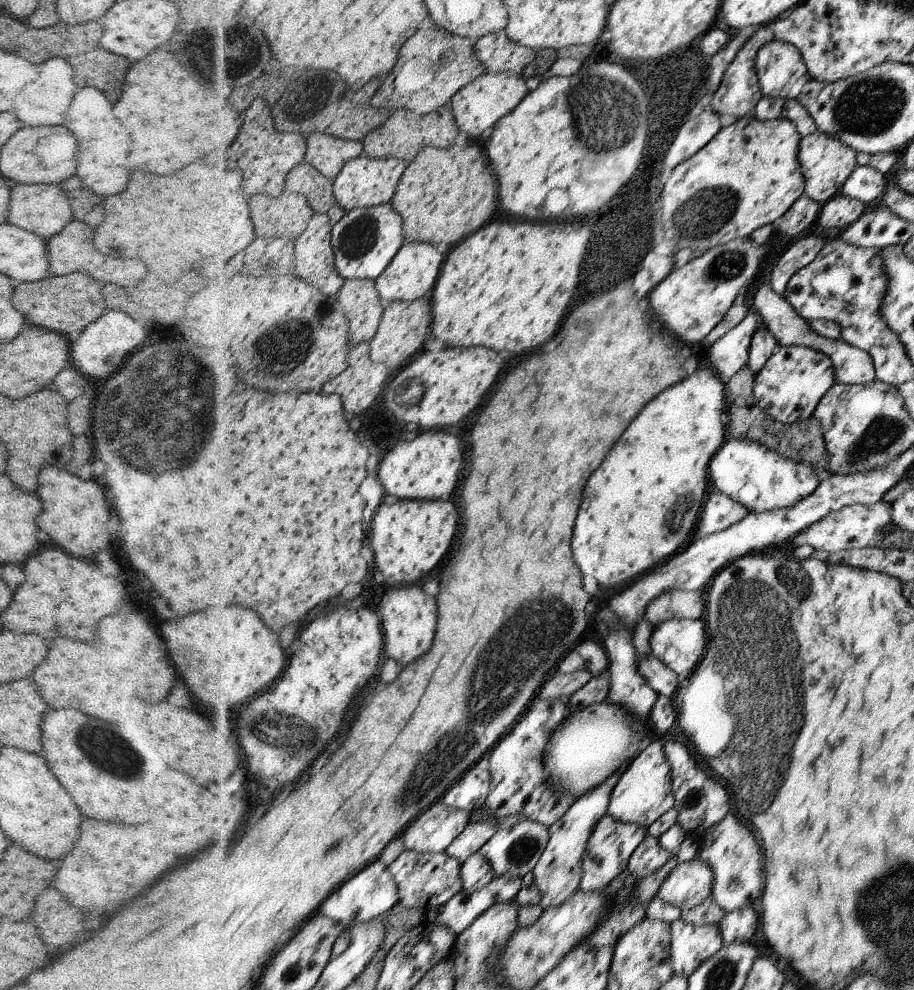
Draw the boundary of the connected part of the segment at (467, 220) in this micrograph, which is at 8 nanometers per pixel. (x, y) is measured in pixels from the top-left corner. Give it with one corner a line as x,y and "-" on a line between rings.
476,146
426,147
422,150
409,163
392,202
404,217
408,242
441,244
449,248
482,228
492,218
499,196
494,171
486,154

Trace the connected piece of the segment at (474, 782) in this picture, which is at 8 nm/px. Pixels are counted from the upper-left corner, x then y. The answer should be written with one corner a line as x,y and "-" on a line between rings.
494,748
486,752
486,756
482,760
476,761
472,768
464,774
464,778
445,794
443,801
448,806
469,812
486,807
485,802
490,794
489,756
492,751

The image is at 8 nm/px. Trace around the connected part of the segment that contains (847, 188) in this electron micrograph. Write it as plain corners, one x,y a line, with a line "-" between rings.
862,165
855,168
850,178
843,184
841,193
863,201
864,204
870,204
885,192
888,180
888,177
878,169

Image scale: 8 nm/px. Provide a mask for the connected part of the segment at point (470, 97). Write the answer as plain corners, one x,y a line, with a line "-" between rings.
512,71
501,73
484,72
478,79
468,83
454,99
450,106
455,110
455,117
468,136
472,138
480,137
480,134
488,128
494,127
503,116
515,110
524,98
528,95
528,88
524,80

